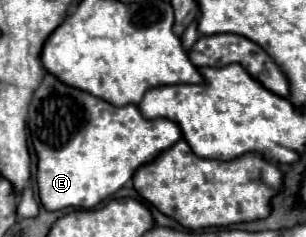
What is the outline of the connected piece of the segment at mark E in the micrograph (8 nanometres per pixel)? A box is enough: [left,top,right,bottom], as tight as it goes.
[29,75,181,211]

